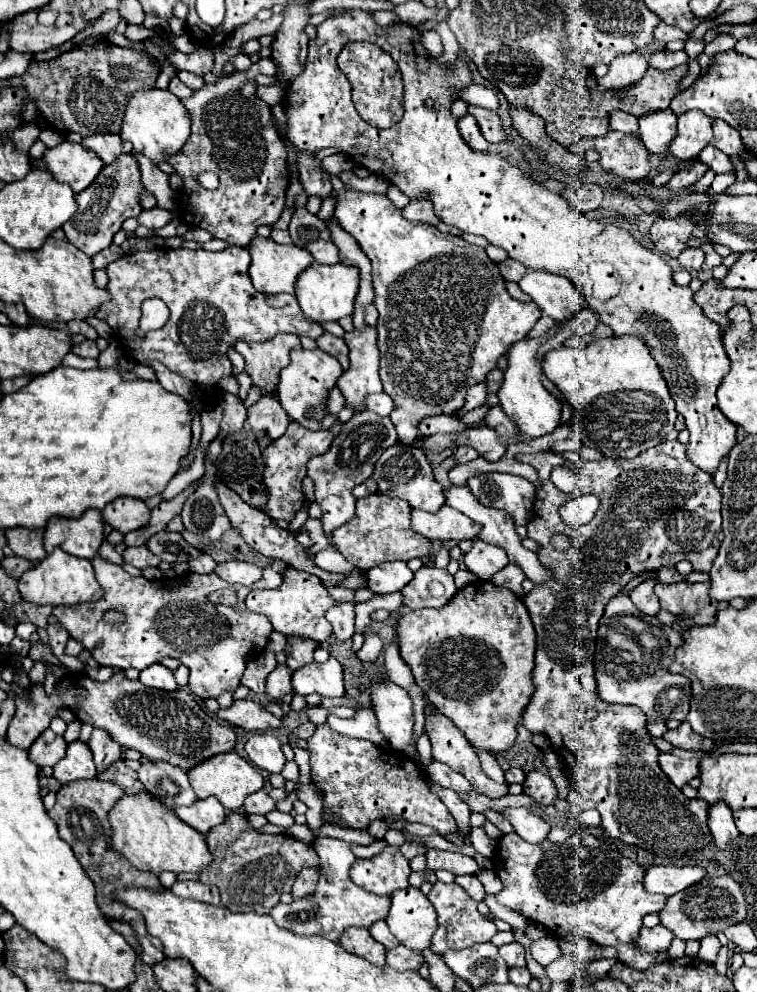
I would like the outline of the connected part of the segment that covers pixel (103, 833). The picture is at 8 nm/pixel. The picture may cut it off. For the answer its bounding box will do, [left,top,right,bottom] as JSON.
[49,778,165,966]

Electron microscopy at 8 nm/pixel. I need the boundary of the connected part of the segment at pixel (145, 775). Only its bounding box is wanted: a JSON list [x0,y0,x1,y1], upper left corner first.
[137,762,197,808]

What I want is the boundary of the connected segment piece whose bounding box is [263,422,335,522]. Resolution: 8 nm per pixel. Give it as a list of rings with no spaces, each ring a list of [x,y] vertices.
[[[289,422],[285,434],[277,440],[273,440],[265,450],[265,472],[263,472],[263,480],[269,488],[269,502],[265,506],[265,512],[273,518],[273,520],[293,520],[293,516],[297,514],[297,510],[303,508],[305,504],[305,494],[301,490],[301,482],[307,476],[307,460],[315,454],[323,454],[331,442],[333,442],[333,432],[331,430],[305,430],[303,426],[299,426],[297,422]]]

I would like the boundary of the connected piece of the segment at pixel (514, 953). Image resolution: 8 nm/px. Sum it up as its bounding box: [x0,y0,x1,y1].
[499,942,525,968]

